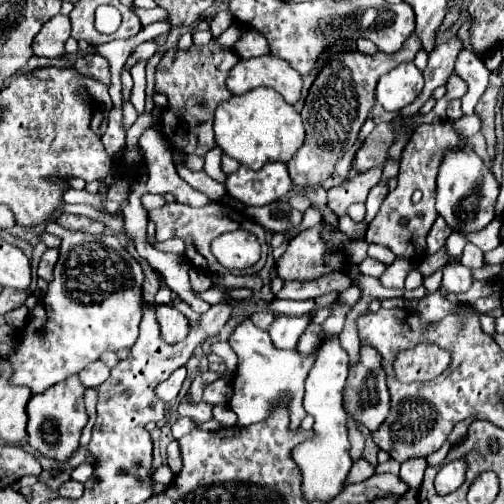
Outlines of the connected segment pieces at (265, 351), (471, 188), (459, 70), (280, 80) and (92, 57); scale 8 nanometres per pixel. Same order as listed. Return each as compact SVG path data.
M249 318L243 320L233 336L229 338L229 344L233 352L239 358L237 374L233 380L233 398L229 400L229 408L237 414L239 426L249 426L265 419L270 414L275 401L283 396L289 398L287 410L289 410L291 429L299 428L301 420L305 418L303 410L303 382L307 378L307 372L315 360L315 352L307 358L299 356L297 350L277 350L267 334L267 330L259 330Z
M465 140L459 150L449 150L443 156L437 174L437 204L439 214L447 220L449 228L459 228L463 232L475 232L485 228L495 218L495 200L499 196L499 184L485 166L485 162L477 156L473 146Z
M463 50L463 54L459 54L459 58L457 58L455 74L459 74L469 84L469 90L461 98L461 102L463 102L463 112L465 114L473 114L475 104L479 102L479 98L483 96L483 92L487 88L489 70L487 70L483 58L475 56L469 50Z
M259 56L241 60L227 78L227 88L231 94L245 94L251 88L267 86L277 90L287 104L295 104L301 96L301 74L293 70L287 62L277 56Z
M87 54L87 56L79 58L77 64L75 64L75 68L77 68L81 74L89 76L89 78L95 78L95 80L107 84L107 86L111 84L109 64L107 64L105 58L99 58L99 54Z

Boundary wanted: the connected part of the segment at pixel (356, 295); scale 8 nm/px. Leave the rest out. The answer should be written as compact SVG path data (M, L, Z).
M349 286L345 292L341 292L341 294L339 294L337 302L347 304L347 306L353 306L353 304L357 304L357 300L359 300L359 298L361 298L361 290L359 290L357 286Z

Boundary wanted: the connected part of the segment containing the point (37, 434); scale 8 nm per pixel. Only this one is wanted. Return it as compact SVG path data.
M71 376L67 382L55 384L49 390L45 390L43 394L35 394L29 400L29 404L27 404L29 444L35 450L39 450L45 458L51 458L51 460L57 460L57 462L65 462L79 448L81 430L87 424L83 392L85 392L85 388L81 386L79 378Z

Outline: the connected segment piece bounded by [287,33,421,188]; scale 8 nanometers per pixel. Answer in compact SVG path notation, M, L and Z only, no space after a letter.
M413 33L395 53L378 52L367 56L361 52L349 52L349 54L333 56L329 64L321 68L301 112L305 132L307 132L305 144L287 162L293 184L297 184L299 188L319 186L333 174L337 160L343 158L343 154L355 144L361 126L369 118L369 112L375 104L375 86L377 86L375 82L379 80L379 76L387 74L397 64L413 61L419 50L421 50L421 42Z

